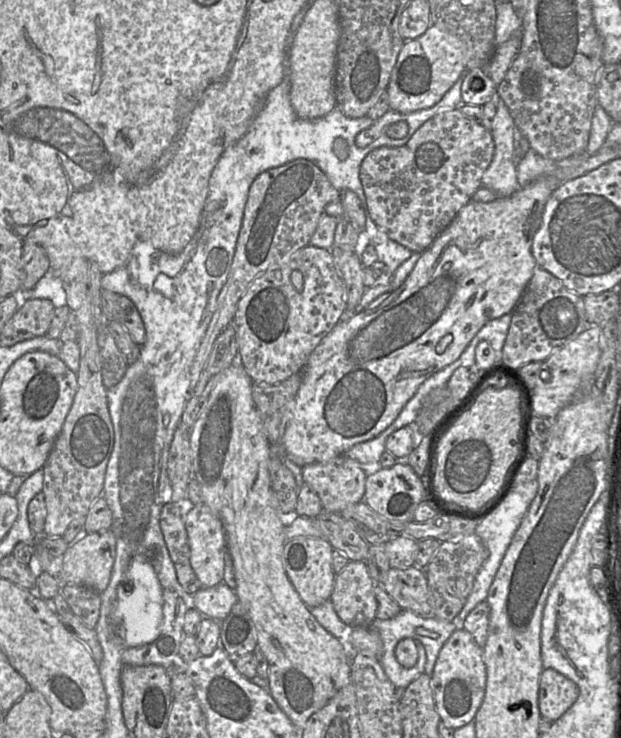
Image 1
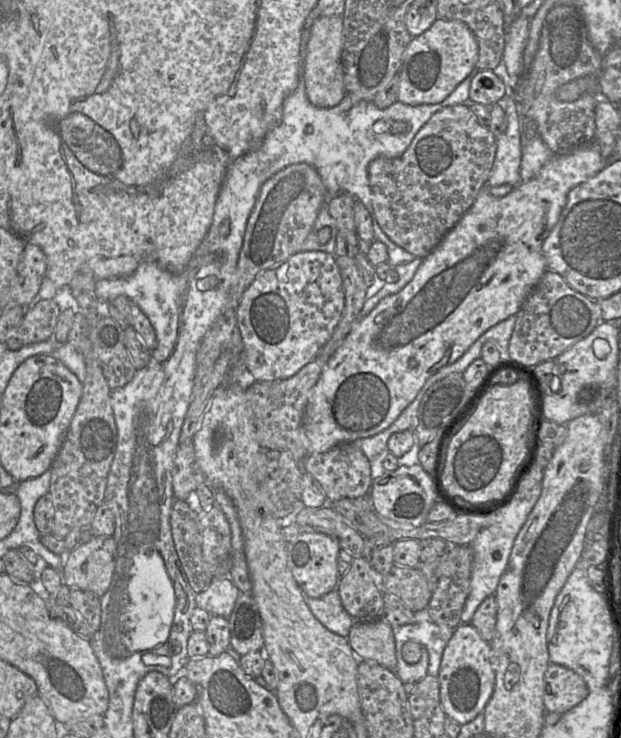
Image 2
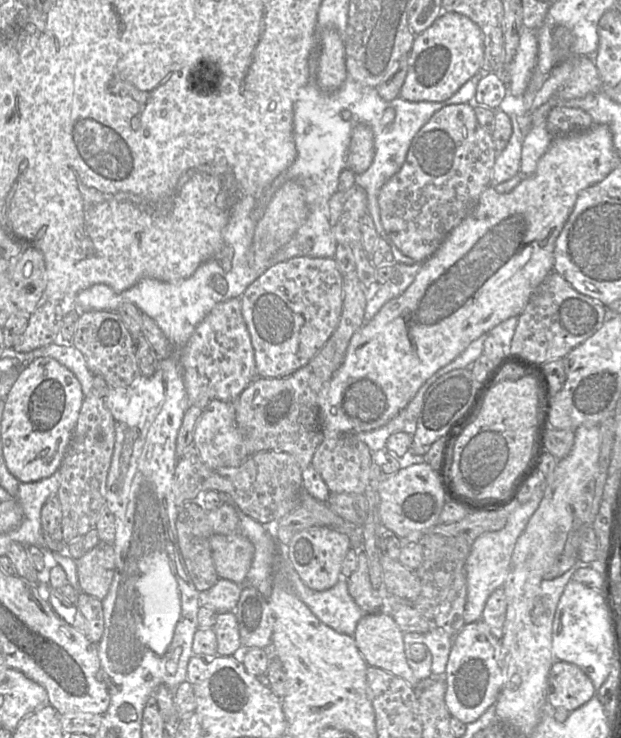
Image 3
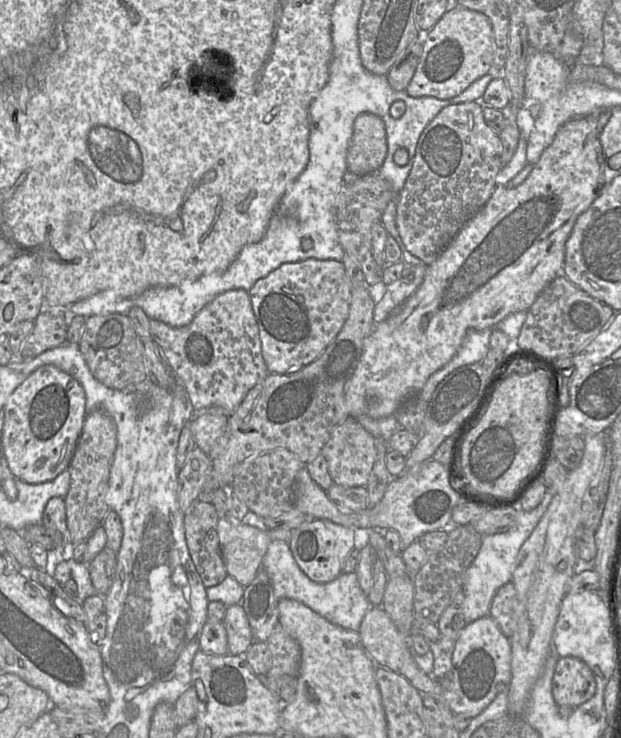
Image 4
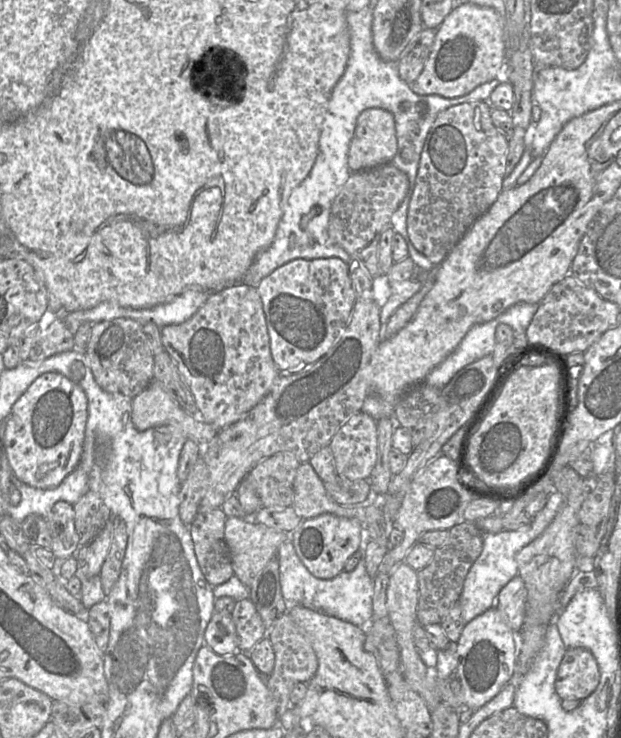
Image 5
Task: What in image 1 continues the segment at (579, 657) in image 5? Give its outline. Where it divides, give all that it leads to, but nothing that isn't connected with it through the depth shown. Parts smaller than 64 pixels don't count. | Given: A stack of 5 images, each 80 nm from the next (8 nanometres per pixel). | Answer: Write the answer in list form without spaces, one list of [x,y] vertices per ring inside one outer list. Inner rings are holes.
[[[545,668],[539,680],[538,705],[542,718],[558,720],[577,700],[577,684],[552,669]]]

